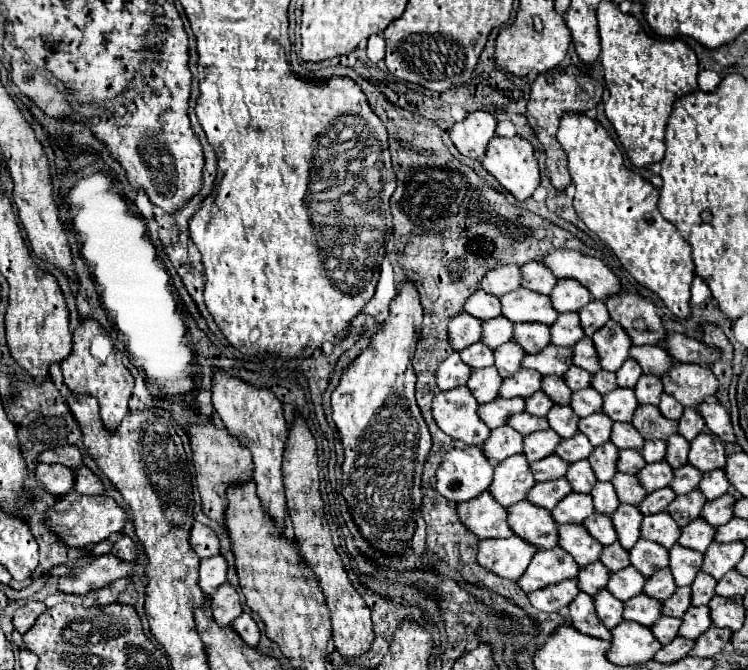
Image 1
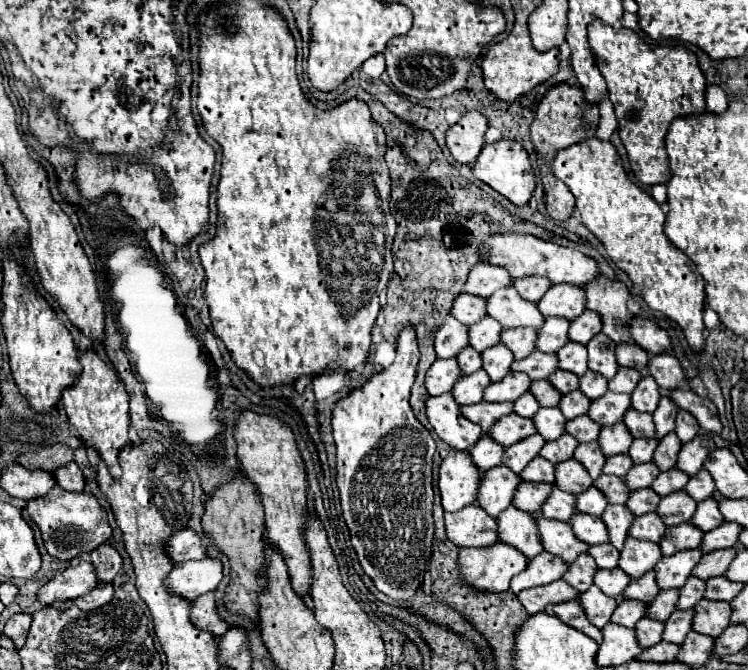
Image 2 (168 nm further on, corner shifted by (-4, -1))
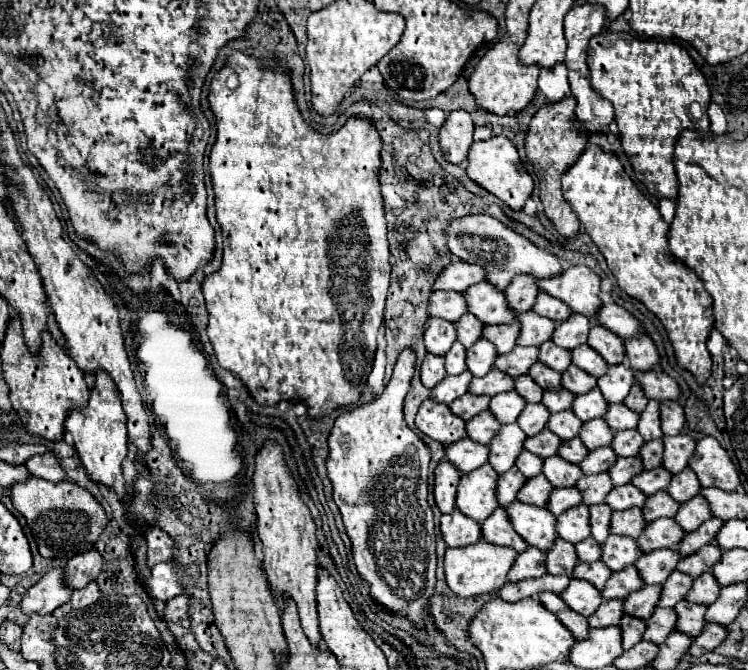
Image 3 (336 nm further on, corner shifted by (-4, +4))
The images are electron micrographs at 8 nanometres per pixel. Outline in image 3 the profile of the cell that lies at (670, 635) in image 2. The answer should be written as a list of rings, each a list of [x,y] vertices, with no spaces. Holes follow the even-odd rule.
[[[656,608],[654,616],[646,620],[646,632],[642,638],[652,644],[662,644],[666,636],[674,630],[674,626],[676,626],[676,612],[670,608]]]

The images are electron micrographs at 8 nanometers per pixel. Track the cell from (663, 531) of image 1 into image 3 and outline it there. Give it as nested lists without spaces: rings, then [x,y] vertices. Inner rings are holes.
[[[628,508],[622,512],[614,512],[614,516],[610,520],[610,534],[636,538],[642,534],[644,526],[646,526],[646,520],[642,516],[642,510],[640,508]]]

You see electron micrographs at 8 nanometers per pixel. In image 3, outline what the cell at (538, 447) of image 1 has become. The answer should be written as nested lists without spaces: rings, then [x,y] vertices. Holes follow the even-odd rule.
[[[506,424],[496,432],[494,440],[488,446],[490,448],[488,462],[498,474],[504,474],[514,466],[518,454],[524,450],[522,448],[524,438],[526,434],[518,428],[518,424]]]

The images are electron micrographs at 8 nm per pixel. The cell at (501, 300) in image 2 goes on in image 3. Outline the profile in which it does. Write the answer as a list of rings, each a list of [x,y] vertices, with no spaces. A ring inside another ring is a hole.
[[[488,282],[466,288],[464,298],[468,312],[482,320],[482,324],[506,324],[516,320],[516,314],[510,312],[504,294]]]

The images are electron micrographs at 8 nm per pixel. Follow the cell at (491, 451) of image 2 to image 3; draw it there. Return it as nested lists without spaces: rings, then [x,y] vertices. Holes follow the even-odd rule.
[[[462,438],[458,442],[452,442],[448,446],[444,446],[446,452],[446,460],[450,464],[454,464],[462,474],[472,472],[476,468],[480,468],[482,464],[488,462],[488,454],[490,450],[470,438]]]

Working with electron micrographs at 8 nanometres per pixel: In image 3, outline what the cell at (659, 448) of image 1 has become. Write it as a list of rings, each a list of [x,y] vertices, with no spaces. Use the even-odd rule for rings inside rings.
[[[622,430],[622,432],[614,432],[614,440],[610,442],[610,448],[614,448],[618,456],[638,456],[642,444],[644,440],[642,436],[638,436],[638,430]]]

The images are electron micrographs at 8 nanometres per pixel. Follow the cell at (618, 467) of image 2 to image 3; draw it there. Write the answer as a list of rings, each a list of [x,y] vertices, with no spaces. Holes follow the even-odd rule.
[[[610,446],[606,448],[596,448],[592,452],[588,452],[586,460],[582,460],[580,468],[582,474],[600,474],[600,472],[608,472],[608,468],[614,464],[616,454]]]

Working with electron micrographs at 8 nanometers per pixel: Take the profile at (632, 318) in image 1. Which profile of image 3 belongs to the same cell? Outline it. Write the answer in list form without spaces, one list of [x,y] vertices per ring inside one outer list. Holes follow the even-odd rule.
[[[570,266],[566,268],[566,272],[554,278],[538,280],[540,292],[548,292],[550,296],[570,306],[572,312],[580,312],[590,320],[596,318],[596,312],[602,306],[598,298],[598,288],[600,278],[586,266]]]

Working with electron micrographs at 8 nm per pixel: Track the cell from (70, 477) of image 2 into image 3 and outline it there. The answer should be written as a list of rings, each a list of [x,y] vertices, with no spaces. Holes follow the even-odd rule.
[[[50,452],[42,454],[42,456],[34,456],[30,460],[26,460],[26,468],[32,476],[40,476],[44,480],[52,480],[52,482],[62,482],[64,478],[64,470],[58,464],[58,458]]]

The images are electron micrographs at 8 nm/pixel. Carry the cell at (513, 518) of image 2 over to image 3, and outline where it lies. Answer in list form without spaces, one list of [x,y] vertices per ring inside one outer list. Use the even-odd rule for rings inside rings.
[[[496,508],[482,524],[482,538],[496,546],[510,546],[518,554],[526,550],[526,542],[514,532],[510,520],[506,520],[506,512],[502,508]]]

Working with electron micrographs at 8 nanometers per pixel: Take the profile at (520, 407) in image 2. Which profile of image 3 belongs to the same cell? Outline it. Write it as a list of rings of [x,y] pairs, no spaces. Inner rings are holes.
[[[510,390],[510,392],[502,392],[502,394],[494,396],[490,400],[488,410],[496,420],[500,420],[500,424],[512,424],[512,422],[516,422],[518,414],[522,412],[524,406],[526,406],[526,402],[514,390]]]

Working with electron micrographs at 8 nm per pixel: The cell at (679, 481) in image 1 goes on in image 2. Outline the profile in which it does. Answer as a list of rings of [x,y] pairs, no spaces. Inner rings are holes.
[[[670,469],[670,471],[664,471],[658,475],[658,479],[652,483],[652,489],[664,497],[674,491],[682,491],[686,487],[688,479],[690,479],[688,473],[682,473],[678,469]]]

